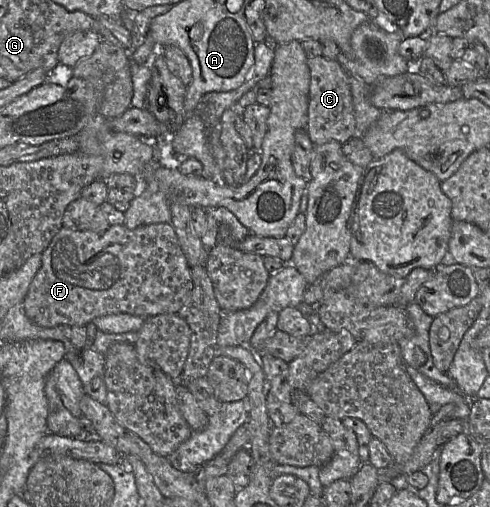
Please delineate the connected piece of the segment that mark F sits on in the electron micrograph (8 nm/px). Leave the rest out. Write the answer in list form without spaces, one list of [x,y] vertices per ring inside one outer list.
[[[156,223],[128,229],[110,225],[104,232],[79,231],[62,227],[41,253],[42,263],[24,300],[25,315],[43,328],[84,325],[97,317],[127,313],[148,318],[177,313],[188,301],[193,281],[190,266],[171,223]]]

